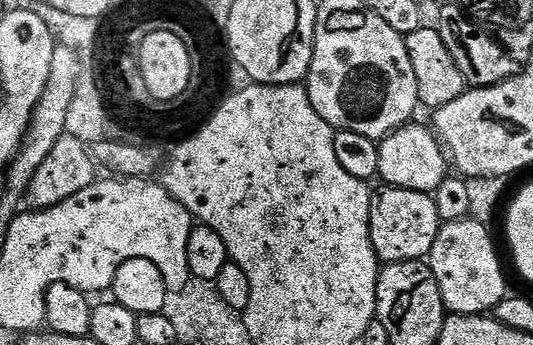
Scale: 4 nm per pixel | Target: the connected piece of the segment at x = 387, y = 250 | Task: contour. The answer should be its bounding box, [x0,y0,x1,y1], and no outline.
[371,186,443,263]

